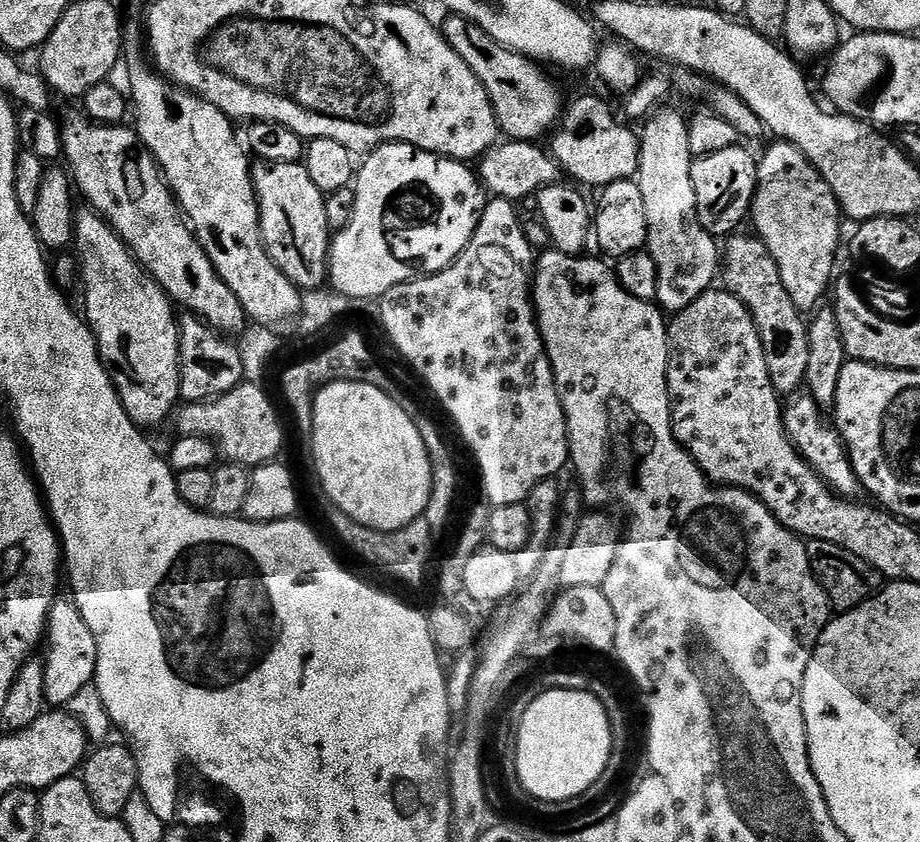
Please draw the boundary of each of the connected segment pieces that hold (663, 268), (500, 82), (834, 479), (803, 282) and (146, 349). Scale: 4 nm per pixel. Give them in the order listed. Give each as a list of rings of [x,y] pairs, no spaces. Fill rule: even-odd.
[[[661,106],[643,121],[639,129],[640,165],[635,174],[635,181],[642,190],[642,202],[646,205],[646,226],[648,242],[646,251],[654,258],[654,266],[658,266],[658,294],[655,303],[665,313],[684,312],[702,293],[713,287],[712,279],[717,279],[718,269],[722,264],[722,252],[718,247],[717,237],[712,236],[702,226],[698,218],[698,201],[694,198],[694,182],[690,178],[692,161],[688,137],[688,120],[669,106]]]
[[[452,14],[447,18],[449,20],[442,24],[444,38],[454,54],[466,62],[466,66],[474,72],[474,78],[484,87],[501,133],[509,141],[540,142],[544,135],[545,139],[555,129],[562,115],[560,92],[555,82],[544,74],[545,69],[528,57],[511,52],[506,46],[494,42],[486,30],[465,16]]]
[[[796,394],[783,405],[784,429],[793,447],[805,461],[820,476],[820,479],[841,498],[856,498],[862,489],[858,478],[852,469],[848,458],[848,451],[844,449],[844,440],[836,431],[833,421],[828,420],[825,413],[814,402],[814,398],[807,394]]]
[[[776,140],[764,153],[759,153],[750,224],[756,227],[753,228],[755,235],[759,236],[766,250],[770,250],[770,258],[774,258],[778,274],[782,276],[782,286],[786,286],[790,302],[794,302],[801,313],[811,313],[821,303],[819,300],[829,295],[837,271],[840,220],[842,213],[834,198],[834,190],[826,186],[818,170],[814,170],[796,146]]]
[[[77,211],[74,216],[74,252],[80,255],[78,276],[84,279],[85,288],[83,315],[96,336],[100,359],[108,369],[108,376],[116,387],[126,414],[141,430],[156,428],[167,420],[169,423],[181,403],[180,326],[177,313],[160,283],[144,269],[143,264],[138,263],[119,234],[96,212],[83,211]]]

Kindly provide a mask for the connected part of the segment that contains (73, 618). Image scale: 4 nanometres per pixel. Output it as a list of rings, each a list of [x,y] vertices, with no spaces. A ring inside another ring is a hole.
[[[60,598],[53,604],[48,615],[46,648],[47,644],[48,656],[43,657],[45,701],[52,706],[68,706],[84,686],[95,681],[98,666],[98,642],[71,599]]]

